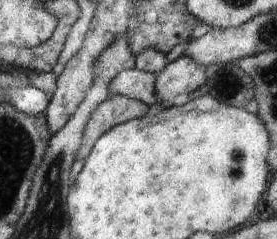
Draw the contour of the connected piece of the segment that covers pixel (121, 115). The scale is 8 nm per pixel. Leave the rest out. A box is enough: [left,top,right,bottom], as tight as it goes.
[76,95,152,158]

